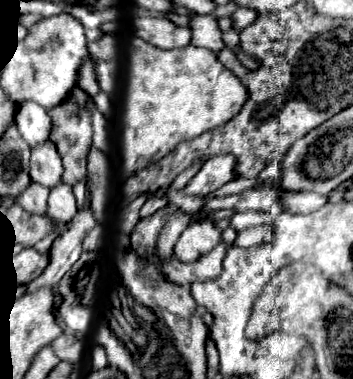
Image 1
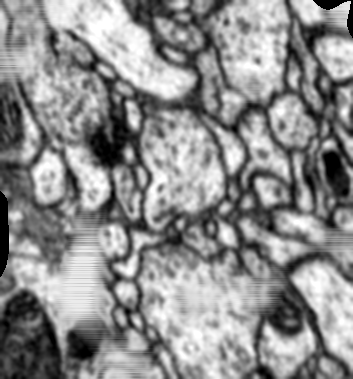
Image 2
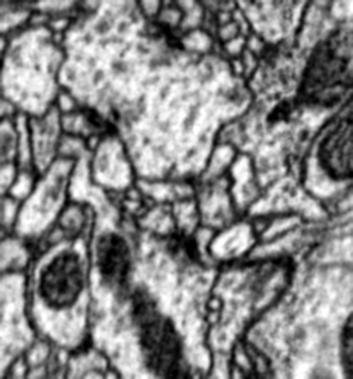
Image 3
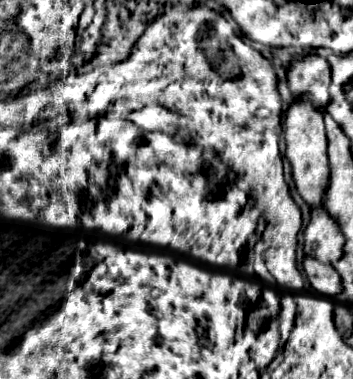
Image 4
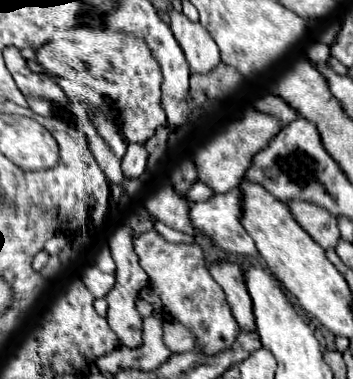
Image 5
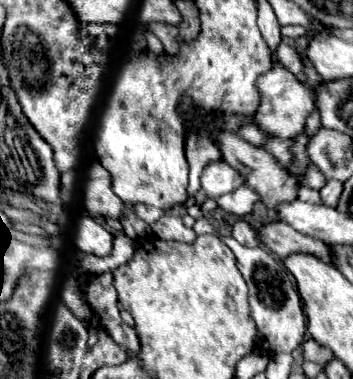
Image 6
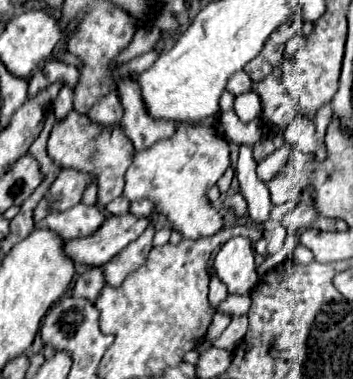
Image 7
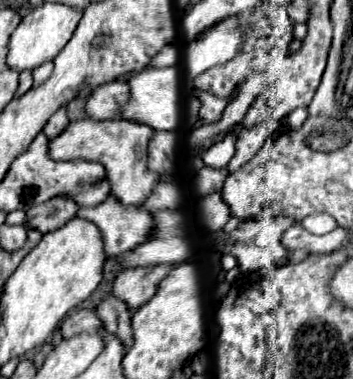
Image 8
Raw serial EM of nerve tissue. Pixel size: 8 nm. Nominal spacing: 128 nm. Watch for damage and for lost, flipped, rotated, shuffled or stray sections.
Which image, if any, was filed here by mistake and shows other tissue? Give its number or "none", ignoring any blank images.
4

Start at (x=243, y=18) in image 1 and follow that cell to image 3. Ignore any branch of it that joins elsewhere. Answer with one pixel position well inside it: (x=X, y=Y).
(x=255, y=45)

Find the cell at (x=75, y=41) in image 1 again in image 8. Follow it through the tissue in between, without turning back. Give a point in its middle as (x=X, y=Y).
(x=118, y=142)

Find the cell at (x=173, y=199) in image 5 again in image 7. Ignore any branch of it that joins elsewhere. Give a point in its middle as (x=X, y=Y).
(x=121, y=232)

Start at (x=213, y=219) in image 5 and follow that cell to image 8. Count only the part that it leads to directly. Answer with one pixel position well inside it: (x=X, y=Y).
(x=122, y=228)

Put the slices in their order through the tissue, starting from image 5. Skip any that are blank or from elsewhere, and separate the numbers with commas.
5, 8, 7, 2, 6, 3, 1

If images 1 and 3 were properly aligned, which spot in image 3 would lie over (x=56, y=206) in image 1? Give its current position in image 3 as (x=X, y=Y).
(x=12, y=201)

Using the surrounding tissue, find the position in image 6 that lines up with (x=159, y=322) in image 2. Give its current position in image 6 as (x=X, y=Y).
(x=148, y=319)

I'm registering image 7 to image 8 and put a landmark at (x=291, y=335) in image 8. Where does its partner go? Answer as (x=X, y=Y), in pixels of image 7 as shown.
(x=313, y=330)

